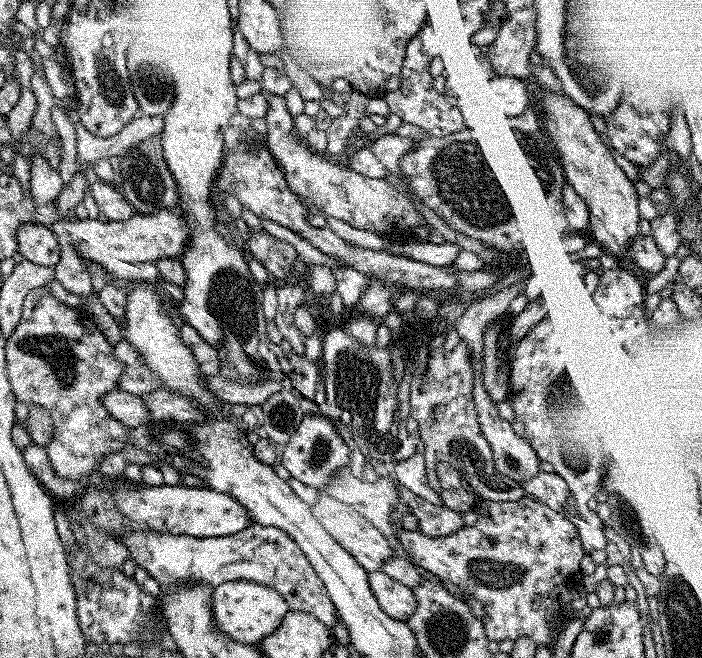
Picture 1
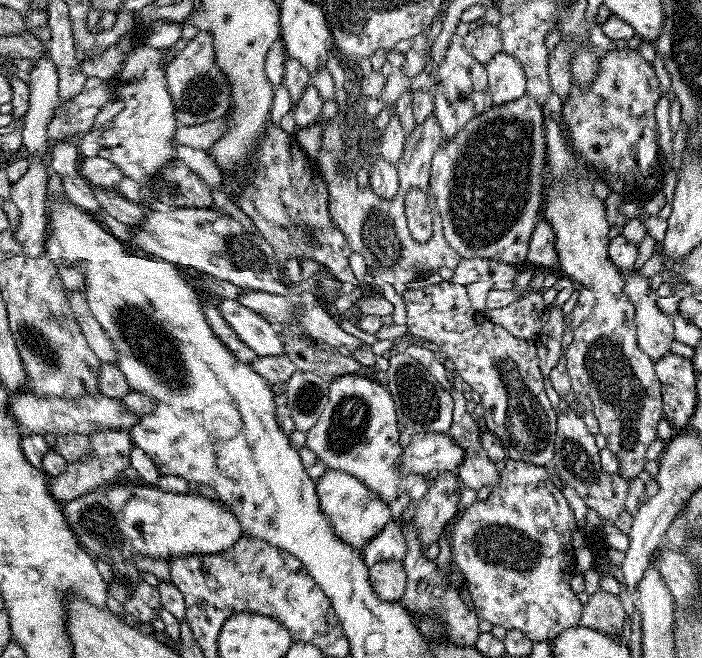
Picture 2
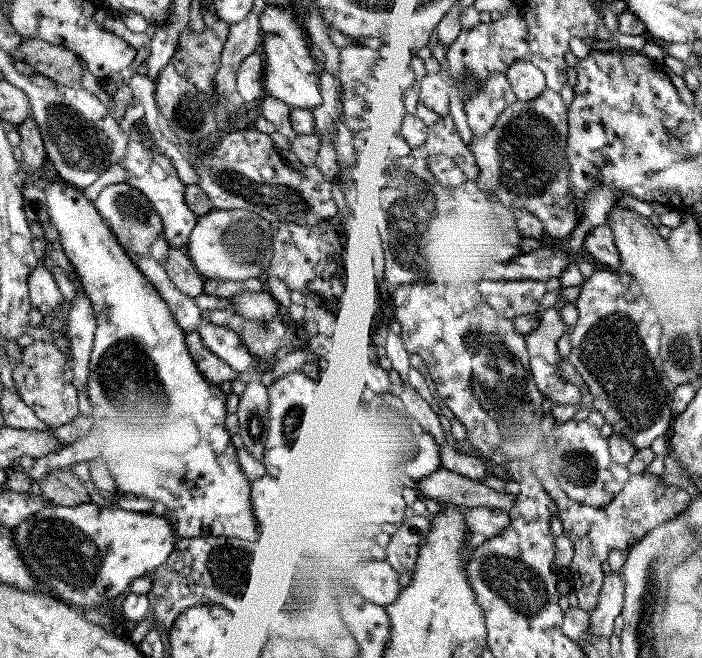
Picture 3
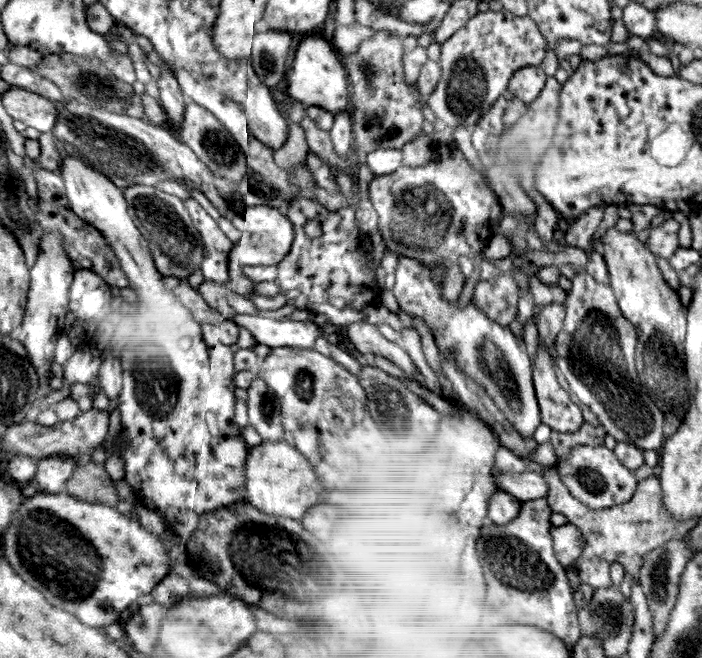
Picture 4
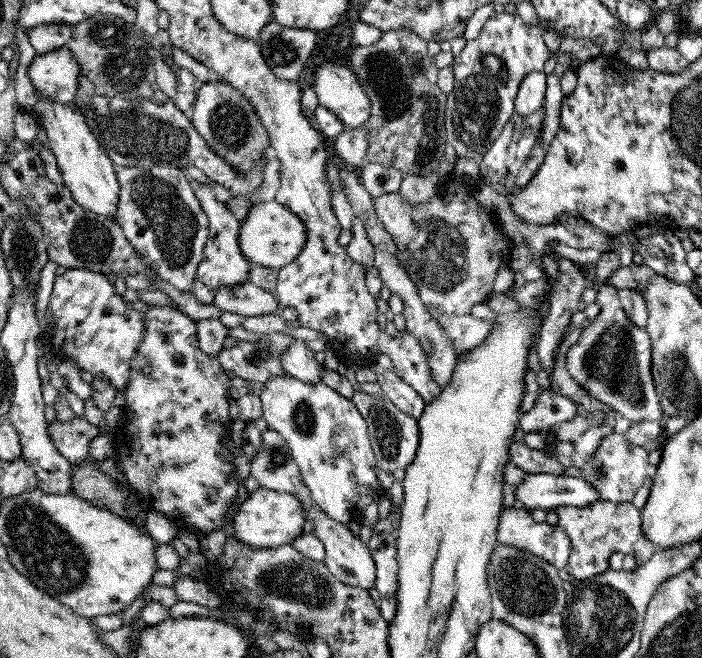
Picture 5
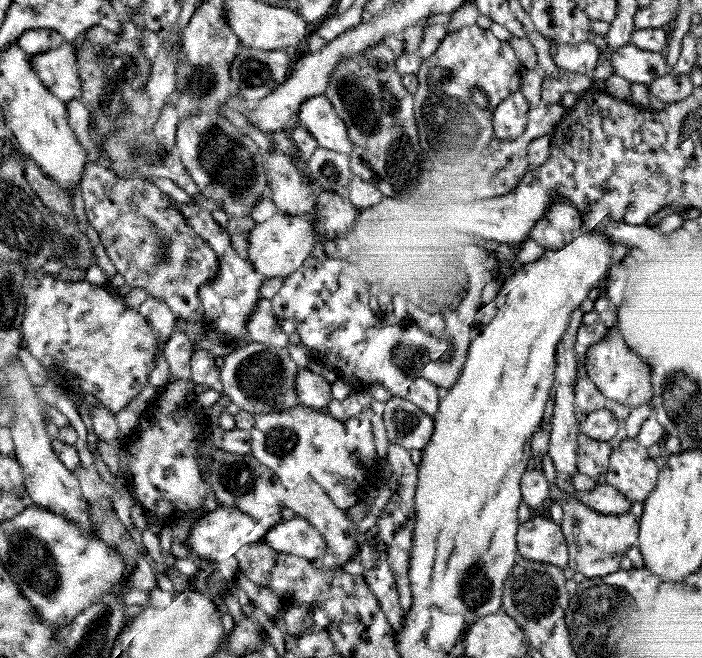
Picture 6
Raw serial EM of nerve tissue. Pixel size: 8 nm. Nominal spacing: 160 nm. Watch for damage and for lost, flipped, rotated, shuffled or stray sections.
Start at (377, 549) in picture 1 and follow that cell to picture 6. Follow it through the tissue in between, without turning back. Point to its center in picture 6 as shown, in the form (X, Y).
(223, 536)

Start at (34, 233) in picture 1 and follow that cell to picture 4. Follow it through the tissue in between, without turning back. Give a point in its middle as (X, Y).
(92, 297)

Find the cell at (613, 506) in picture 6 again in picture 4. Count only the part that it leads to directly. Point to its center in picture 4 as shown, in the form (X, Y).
(527, 485)

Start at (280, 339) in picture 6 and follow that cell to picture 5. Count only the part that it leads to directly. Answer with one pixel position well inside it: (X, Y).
(250, 300)

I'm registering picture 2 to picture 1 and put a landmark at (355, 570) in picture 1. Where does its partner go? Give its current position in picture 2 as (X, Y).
(362, 568)

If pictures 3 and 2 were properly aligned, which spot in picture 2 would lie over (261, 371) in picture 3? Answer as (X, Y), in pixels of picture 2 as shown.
(310, 369)

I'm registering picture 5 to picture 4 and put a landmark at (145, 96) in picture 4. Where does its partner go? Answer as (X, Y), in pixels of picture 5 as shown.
(157, 62)

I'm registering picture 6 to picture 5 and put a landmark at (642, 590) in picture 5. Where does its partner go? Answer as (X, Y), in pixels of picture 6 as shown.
(645, 591)

